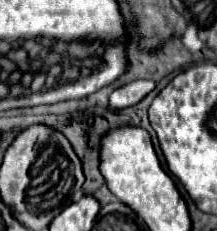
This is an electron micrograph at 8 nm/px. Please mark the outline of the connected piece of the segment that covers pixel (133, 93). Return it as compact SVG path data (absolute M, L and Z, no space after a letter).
M133 80L129 84L123 84L111 92L111 98L109 98L111 104L109 106L113 110L129 108L129 106L137 104L141 98L145 98L153 88L155 88L153 80Z

